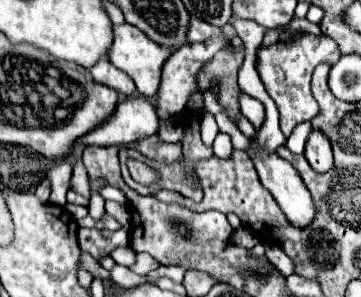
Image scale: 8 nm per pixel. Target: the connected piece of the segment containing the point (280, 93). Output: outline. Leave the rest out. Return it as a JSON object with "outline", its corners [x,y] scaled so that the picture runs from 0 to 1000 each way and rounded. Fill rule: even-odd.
{"outline":[[[842,114],[814,141],[765,141],[720,168],[715,249],[776,370],[776,438],[787,444],[792,465],[809,451],[820,418],[864,404],[881,384],[881,350],[859,310],[864,236],[892,209],[909,209],[922,222],[942,192],[942,175],[920,175],[920,135],[909,121],[870,121],[870,114]]]}

